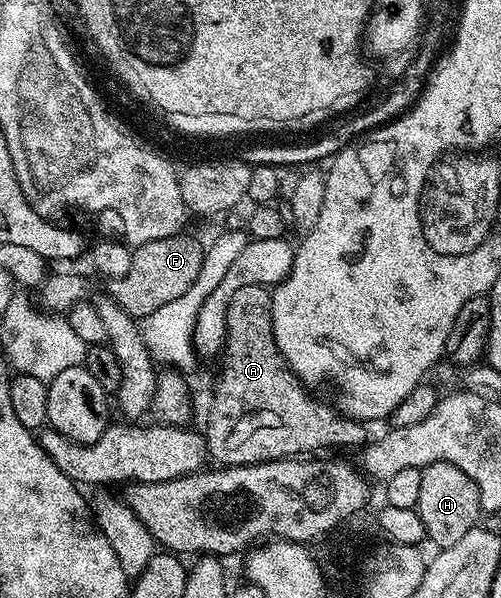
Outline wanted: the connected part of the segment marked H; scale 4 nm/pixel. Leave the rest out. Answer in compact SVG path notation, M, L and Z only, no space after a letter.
M432 461L422 468L420 475L420 499L416 499L416 509L420 515L420 523L424 523L426 541L438 549L452 547L452 543L468 535L479 524L484 510L480 503L480 491L460 467L452 467L452 463Z

